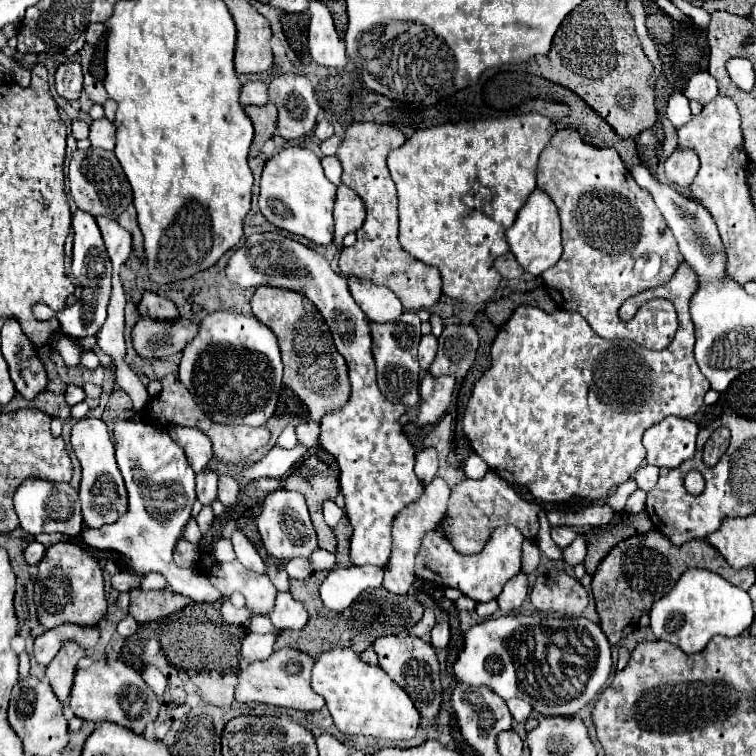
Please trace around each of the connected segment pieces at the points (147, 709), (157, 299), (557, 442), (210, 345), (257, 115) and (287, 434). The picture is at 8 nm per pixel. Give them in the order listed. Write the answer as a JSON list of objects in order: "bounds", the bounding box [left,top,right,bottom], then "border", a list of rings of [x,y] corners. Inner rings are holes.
[{"bounds":[69,659,159,733],"border":[[[101,659],[93,661],[89,667],[79,667],[75,671],[75,683],[69,695],[69,707],[79,719],[87,721],[111,721],[117,725],[123,725],[135,733],[143,733],[147,723],[157,719],[159,703],[155,699],[155,693],[149,689],[149,685],[141,679],[141,675],[125,665],[119,659]]]},{"bounds":[139,291,179,319],"border":[[[151,291],[143,293],[143,299],[139,303],[139,313],[149,315],[153,319],[177,319],[179,317],[177,307],[169,299]]]},{"bounds":[463,261,711,503],"border":[[[683,261],[673,279],[637,293],[620,307],[619,316],[629,320],[645,301],[653,297],[671,299],[679,315],[679,329],[673,343],[663,351],[649,351],[627,339],[601,339],[579,313],[559,309],[549,315],[531,305],[517,307],[497,333],[491,345],[491,369],[473,385],[465,407],[463,429],[475,453],[509,483],[525,485],[539,501],[557,503],[573,495],[589,499],[607,497],[645,461],[645,449],[641,445],[643,433],[669,415],[695,415],[711,387],[693,359],[695,335],[693,321],[689,319],[689,299],[697,287],[697,275],[693,275],[693,269]]]},{"bounds":[179,311,281,427],"border":[[[217,311],[207,315],[199,323],[197,337],[183,349],[179,363],[179,379],[193,395],[195,403],[205,411],[205,415],[221,425],[249,425],[261,427],[273,415],[279,391],[281,391],[281,351],[277,337],[269,327],[265,327],[255,315],[241,315],[231,311]]]},{"bounds":[245,103,277,157],"border":[[[267,103],[263,107],[249,105],[249,107],[245,107],[245,111],[255,127],[255,139],[253,139],[249,157],[257,157],[263,143],[277,133],[277,107],[273,103]]]},{"bounds":[277,425,297,449],"border":[[[293,425],[285,427],[285,431],[277,439],[277,445],[285,447],[285,449],[293,449],[297,445],[297,435],[295,435],[295,427]]]}]

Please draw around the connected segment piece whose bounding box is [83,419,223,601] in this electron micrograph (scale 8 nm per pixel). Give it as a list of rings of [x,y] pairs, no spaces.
[[[127,419],[115,423],[113,443],[117,465],[127,485],[127,511],[117,523],[99,529],[83,529],[83,541],[91,547],[117,551],[129,557],[129,563],[123,567],[127,573],[143,577],[149,571],[161,571],[175,593],[179,593],[181,587],[181,593],[193,601],[221,601],[221,591],[217,591],[205,575],[199,575],[193,569],[181,569],[173,563],[175,546],[195,503],[195,471],[187,463],[185,451],[165,429]]]

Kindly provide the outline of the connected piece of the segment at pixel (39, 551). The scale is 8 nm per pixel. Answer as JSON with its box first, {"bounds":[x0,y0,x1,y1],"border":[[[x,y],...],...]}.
{"bounds":[25,541,45,565],"border":[[[31,541],[29,545],[27,545],[27,549],[25,549],[25,559],[27,559],[27,563],[29,565],[37,565],[41,559],[43,559],[43,555],[45,555],[45,545],[41,545],[39,541]]]}

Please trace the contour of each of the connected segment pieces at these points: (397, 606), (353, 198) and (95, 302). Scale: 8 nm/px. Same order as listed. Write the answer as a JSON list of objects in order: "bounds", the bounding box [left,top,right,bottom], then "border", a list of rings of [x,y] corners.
[{"bounds":[275,571,423,657],"border":[[[317,571],[303,581],[291,579],[291,595],[305,605],[305,609],[309,611],[309,621],[301,631],[283,631],[277,637],[275,649],[293,647],[311,657],[317,657],[319,653],[335,647],[349,647],[357,653],[363,653],[375,643],[375,639],[385,635],[407,633],[409,627],[413,627],[413,621],[419,621],[423,617],[423,605],[413,595],[393,595],[385,589],[367,589],[345,611],[341,613],[329,611],[323,607],[319,599],[321,581],[323,581],[323,571]]]},{"bounds":[335,185,365,249],"border":[[[339,185],[337,201],[335,201],[335,243],[339,249],[343,247],[343,237],[363,225],[365,207],[361,197],[357,197],[349,187]]]},{"bounds":[57,211,111,337],"border":[[[77,211],[73,215],[73,231],[75,231],[75,241],[73,241],[73,263],[71,263],[71,273],[81,285],[81,297],[77,299],[75,305],[63,309],[57,319],[61,323],[61,331],[71,337],[87,337],[95,335],[105,319],[107,319],[107,305],[111,299],[111,263],[107,257],[107,249],[103,245],[99,227],[95,219],[89,213]]]}]

